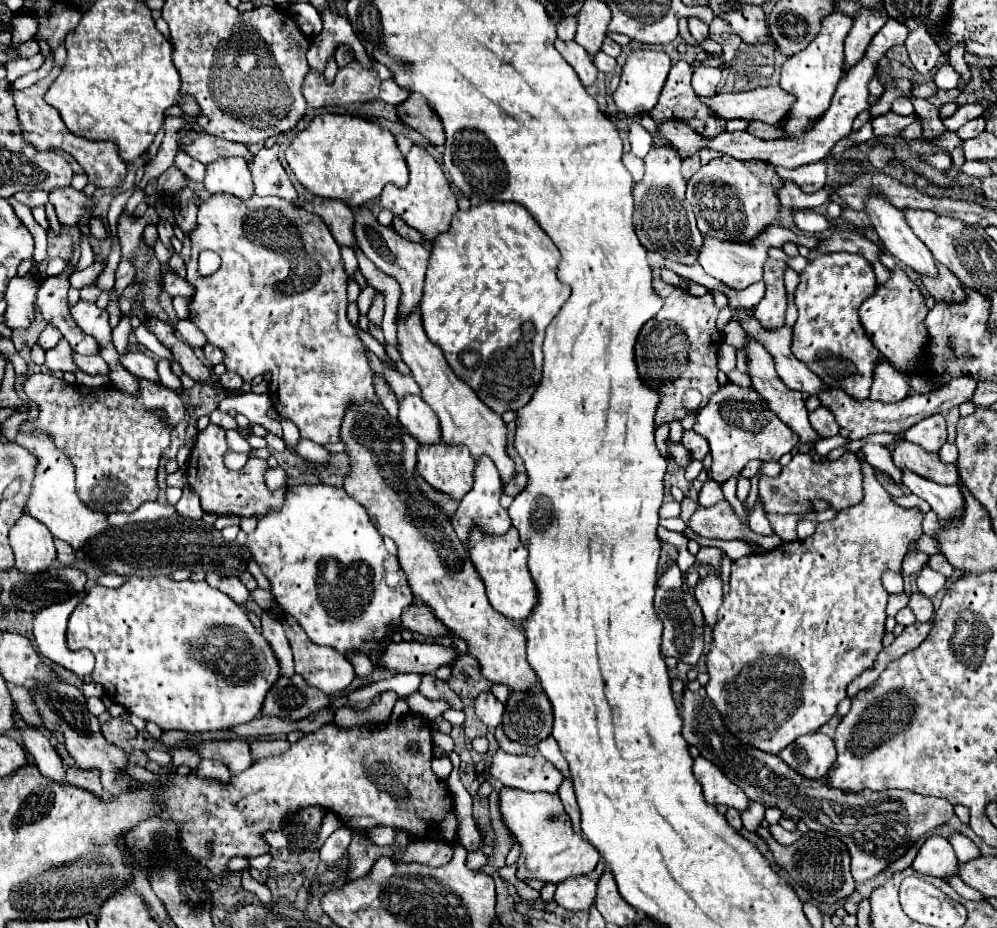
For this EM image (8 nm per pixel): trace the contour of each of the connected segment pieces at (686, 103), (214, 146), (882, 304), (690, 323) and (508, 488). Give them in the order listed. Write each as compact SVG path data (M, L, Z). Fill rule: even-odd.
M680 60L674 63L660 99L650 111L650 117L658 119L658 123L668 121L668 117L686 117L686 121L690 121L698 133L714 137L714 133L722 133L722 129L726 129L726 121L716 117L710 107L698 101L696 93L692 91L690 77L692 69L687 62Z
M198 133L192 137L190 145L184 145L180 141L180 149L190 155L192 159L200 161L202 165L208 165L210 161L214 161L214 157L246 157L248 161L252 159L252 153L248 151L246 145L238 145L232 141L222 141L220 137L210 137L206 133Z
M892 269L890 279L884 285L876 287L878 293L864 299L860 305L860 321L872 339L874 347L900 371L918 365L922 359L922 347L926 345L926 327L922 325L928 307L920 289L910 281L904 269Z
M662 279L654 281L654 289L664 299L664 307L642 327L638 335L636 363L642 379L660 393L656 425L662 425L682 419L688 413L698 413L706 405L708 397L718 389L716 357L722 335L716 327L718 309L710 293L694 297L686 289L668 285ZM688 391L700 393L700 403L694 409L690 409L688 401L684 399Z
M520 473L518 477L514 475L504 487L502 487L502 491L506 493L506 495L512 495L512 497L516 497L516 493L520 493L520 487L526 483L526 473Z

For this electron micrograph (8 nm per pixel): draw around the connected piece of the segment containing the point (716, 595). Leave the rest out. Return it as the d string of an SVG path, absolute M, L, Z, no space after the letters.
M714 567L708 569L706 577L698 579L696 587L694 587L694 597L704 613L704 621L714 627L714 621L716 621L716 611L720 609L722 605L722 581L716 573Z

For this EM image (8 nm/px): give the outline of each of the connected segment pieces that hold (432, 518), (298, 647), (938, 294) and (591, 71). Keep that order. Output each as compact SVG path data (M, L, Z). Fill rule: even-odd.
M352 401L344 413L340 441L346 445L346 455L350 457L344 489L350 497L366 505L378 533L396 543L398 561L414 597L430 605L452 635L466 639L470 653L480 661L488 681L530 691L538 683L538 677L526 659L526 633L518 623L502 617L490 605L484 583L450 525L450 517L420 491L416 481L416 451L420 443L384 407L380 409L372 403L358 405L358 401Z
M286 617L284 619L284 629L286 629L286 637L290 641L290 647L292 647L292 653L294 653L294 667L296 667L296 673L302 673L302 677L306 677L306 681L318 689L322 689L324 693L338 693L338 691L344 691L346 687L352 685L354 681L354 667L352 663L338 651L330 649L330 647L320 647L320 645L314 645L308 635L304 633L304 629L298 625L296 619L292 617Z
M936 263L938 275L936 277L924 277L924 287L936 301L962 301L964 291L960 287L958 277L946 269L942 263Z
M556 39L554 41L558 53L572 65L572 69L578 73L580 81L584 87L592 85L596 81L596 67L592 63L592 57L584 51L584 47L580 47L576 41L562 41L562 39Z

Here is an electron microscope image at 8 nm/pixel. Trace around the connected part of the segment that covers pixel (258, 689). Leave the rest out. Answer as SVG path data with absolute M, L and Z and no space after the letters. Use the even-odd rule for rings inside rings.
M156 575L156 577L130 577L126 585L120 589L110 589L110 587L92 587L82 605L78 605L72 615L70 615L70 629L66 631L66 643L68 649L78 651L78 649L90 649L96 657L96 667L92 671L92 681L100 683L108 697L114 703L120 703L128 713L156 723L162 731L178 729L178 731L188 731L188 733L198 733L198 731L216 731L216 729L232 729L236 725L248 723L256 719L262 713L262 703L266 699L266 693L272 689L272 685L280 679L280 663L270 647L270 643L262 637L262 633L250 623L248 615L244 613L242 605L234 603L226 593L210 587L206 581L174 581L170 575Z

